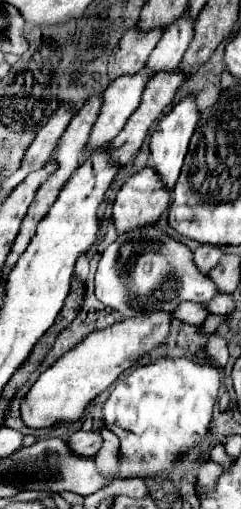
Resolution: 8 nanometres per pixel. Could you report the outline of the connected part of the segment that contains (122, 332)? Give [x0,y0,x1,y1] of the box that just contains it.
[21,312,173,430]

